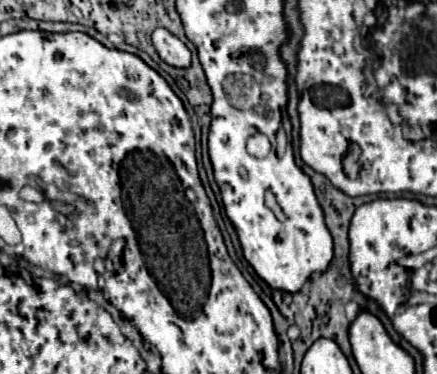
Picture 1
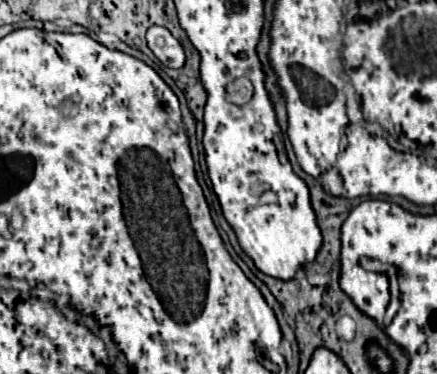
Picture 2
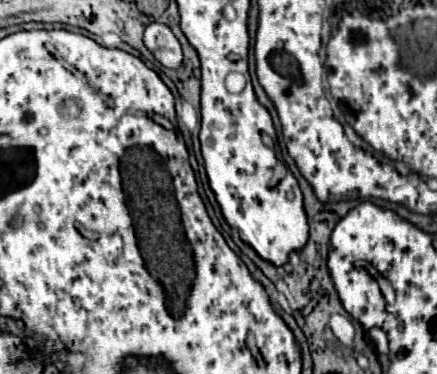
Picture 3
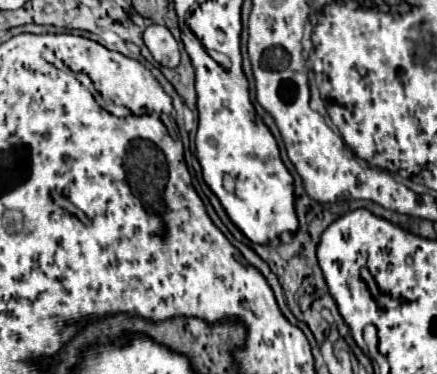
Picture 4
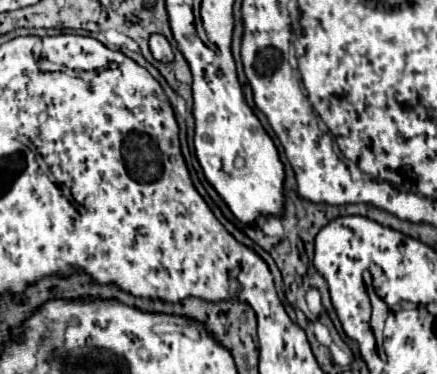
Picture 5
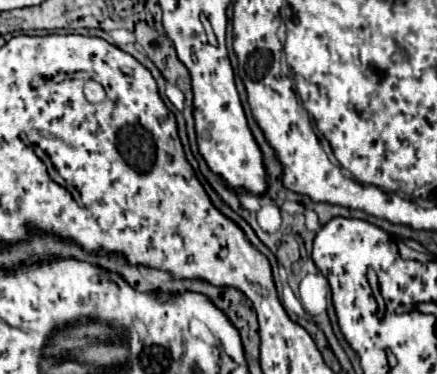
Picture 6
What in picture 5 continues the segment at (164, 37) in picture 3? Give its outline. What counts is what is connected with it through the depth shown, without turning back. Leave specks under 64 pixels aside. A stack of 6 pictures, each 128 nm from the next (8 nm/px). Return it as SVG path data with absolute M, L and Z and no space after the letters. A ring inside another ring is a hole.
M154 34L154 36L150 38L150 50L152 50L154 58L160 60L160 62L172 62L172 60L174 60L172 48L170 48L168 40L166 40L162 34Z

